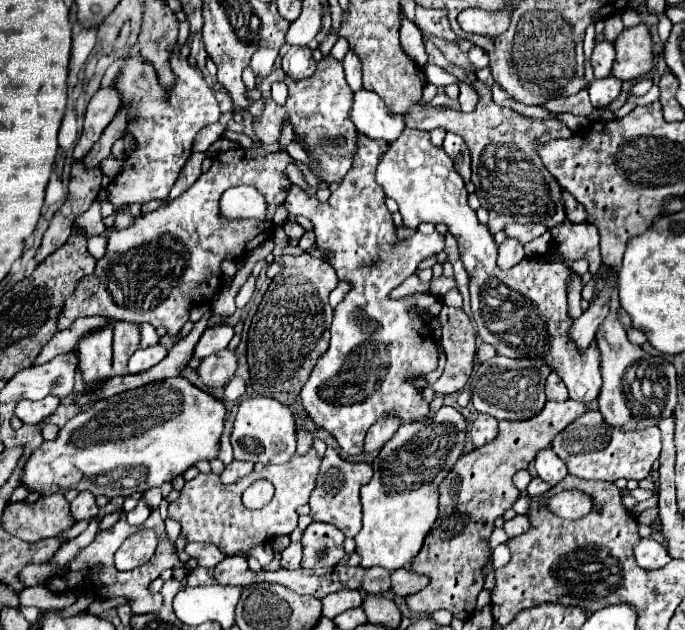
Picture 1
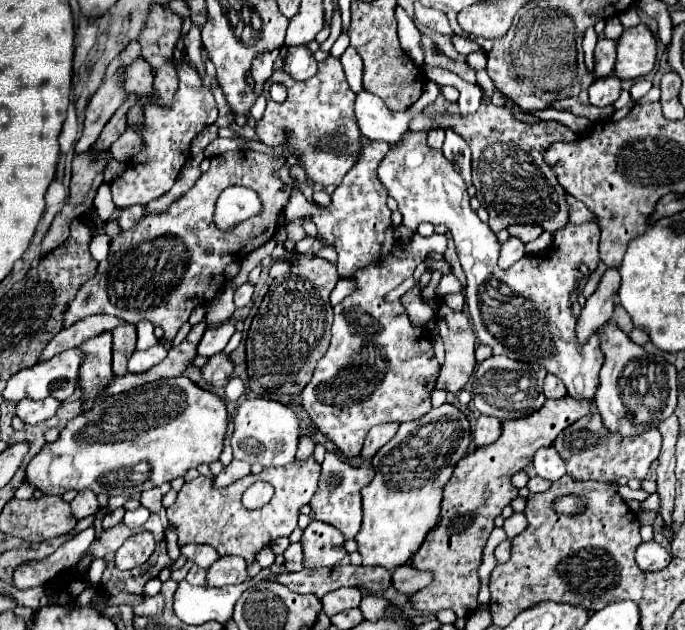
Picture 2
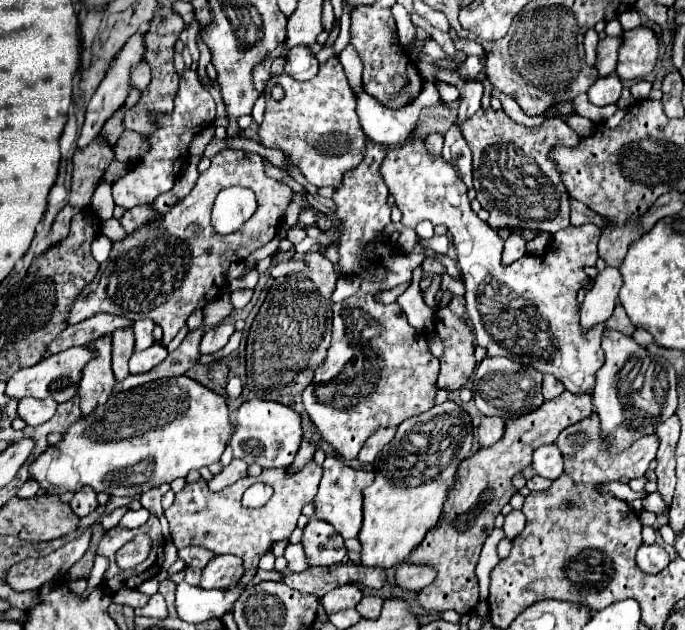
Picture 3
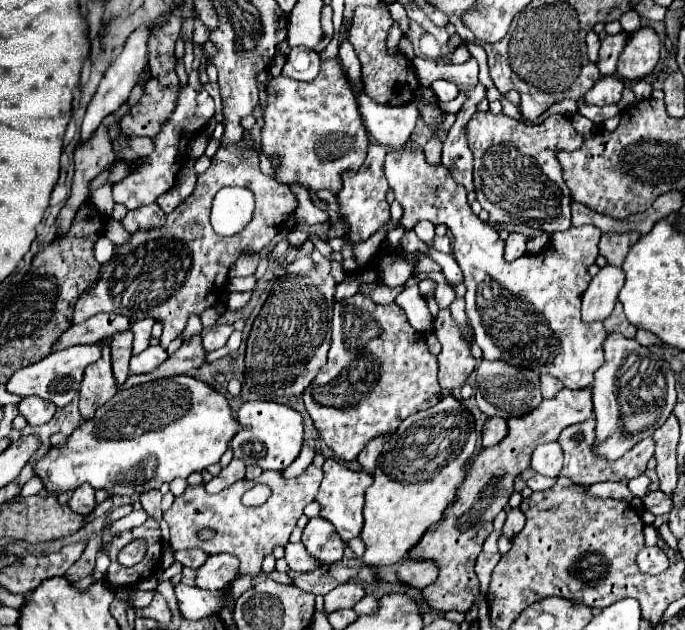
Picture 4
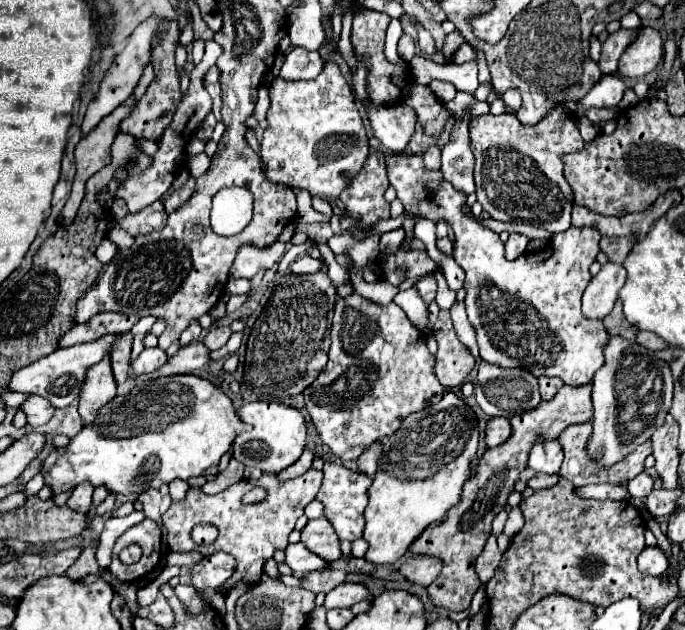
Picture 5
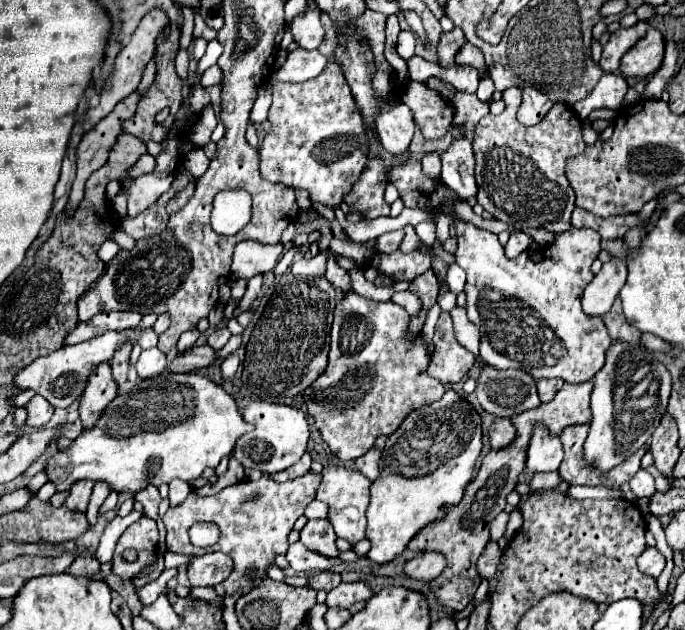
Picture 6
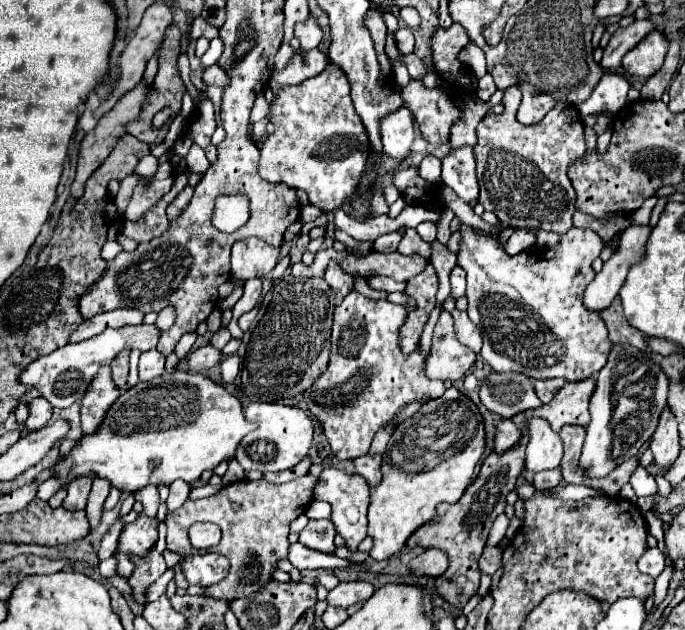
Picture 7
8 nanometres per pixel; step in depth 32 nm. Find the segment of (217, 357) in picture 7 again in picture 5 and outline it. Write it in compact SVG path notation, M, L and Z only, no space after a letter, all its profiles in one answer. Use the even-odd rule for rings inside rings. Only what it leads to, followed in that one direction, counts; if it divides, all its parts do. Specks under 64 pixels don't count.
M192 342L186 348L180 348L174 358L170 358L164 368L156 370L150 376L140 376L138 380L158 378L158 376L172 376L172 374L190 374L192 370L198 370L210 362L210 348L204 348L200 342Z

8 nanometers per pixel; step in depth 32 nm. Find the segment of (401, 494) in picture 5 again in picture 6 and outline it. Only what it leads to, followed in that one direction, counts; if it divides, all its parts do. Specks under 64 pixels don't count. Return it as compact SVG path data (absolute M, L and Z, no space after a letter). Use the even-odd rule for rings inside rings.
M446 390L446 394L424 406L414 410L402 422L396 432L390 434L386 448L382 450L380 460L380 478L370 486L370 506L368 506L368 530L366 538L372 542L368 558L382 564L390 562L402 554L408 540L426 524L438 520L442 516L442 504L458 504L464 496L466 484L474 478L474 466L482 452L482 418L474 410L474 406L462 398L456 390Z

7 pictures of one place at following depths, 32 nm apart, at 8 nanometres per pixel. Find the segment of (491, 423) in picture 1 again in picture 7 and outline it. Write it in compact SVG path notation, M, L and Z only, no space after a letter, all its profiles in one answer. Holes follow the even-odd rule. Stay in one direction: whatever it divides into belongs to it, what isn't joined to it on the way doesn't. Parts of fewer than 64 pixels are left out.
M502 420L496 426L494 450L496 452L508 452L508 450L512 450L512 446L520 444L520 436L522 436L522 432L516 428L516 424L512 420Z

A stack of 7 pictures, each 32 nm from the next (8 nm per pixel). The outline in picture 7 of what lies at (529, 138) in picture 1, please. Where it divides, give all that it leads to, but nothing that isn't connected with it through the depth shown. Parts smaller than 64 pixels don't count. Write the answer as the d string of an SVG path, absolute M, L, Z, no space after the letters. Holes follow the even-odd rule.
M510 86L504 91L504 112L484 118L478 124L478 142L474 146L476 156L476 174L480 184L480 198L478 202L488 210L494 212L502 224L506 226L526 226L526 228L540 228L556 234L568 232L572 224L572 214L576 212L576 192L572 182L568 180L570 164L586 152L584 140L584 124L578 110L568 102L558 102L544 120L532 126L524 126L516 120L516 110L522 101L520 88Z

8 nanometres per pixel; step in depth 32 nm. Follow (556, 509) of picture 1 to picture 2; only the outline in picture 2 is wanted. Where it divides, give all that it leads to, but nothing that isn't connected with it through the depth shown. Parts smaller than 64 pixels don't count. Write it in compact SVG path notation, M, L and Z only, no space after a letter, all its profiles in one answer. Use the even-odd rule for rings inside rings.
M564 496L556 502L556 510L564 512L564 514L574 514L576 510L582 510L584 504L576 498L576 496Z

